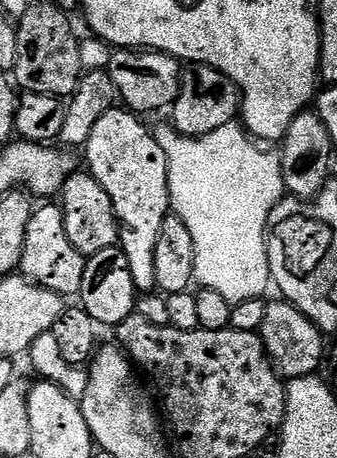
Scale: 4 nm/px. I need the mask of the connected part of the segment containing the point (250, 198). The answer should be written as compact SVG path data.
M237 121L229 122L224 128L216 128L214 132L199 134L196 138L179 134L173 125L166 124L157 127L156 137L170 162L170 205L173 213L182 218L184 224L188 224L188 232L192 232L192 244L196 244L194 277L197 285L220 292L220 296L232 304L259 297L258 270L266 272L270 268L266 251L268 223L286 194L281 157L275 151L274 154L270 151L273 149L259 145Z

